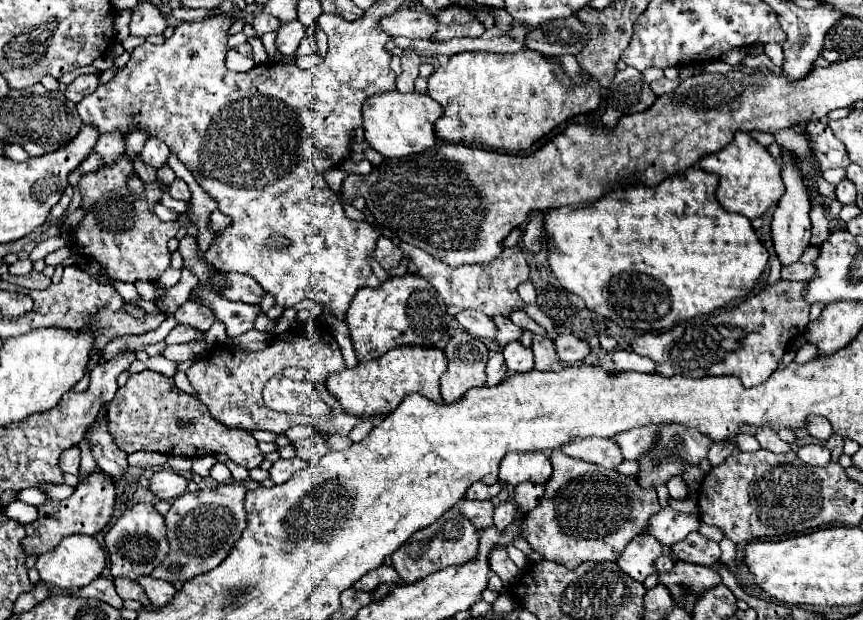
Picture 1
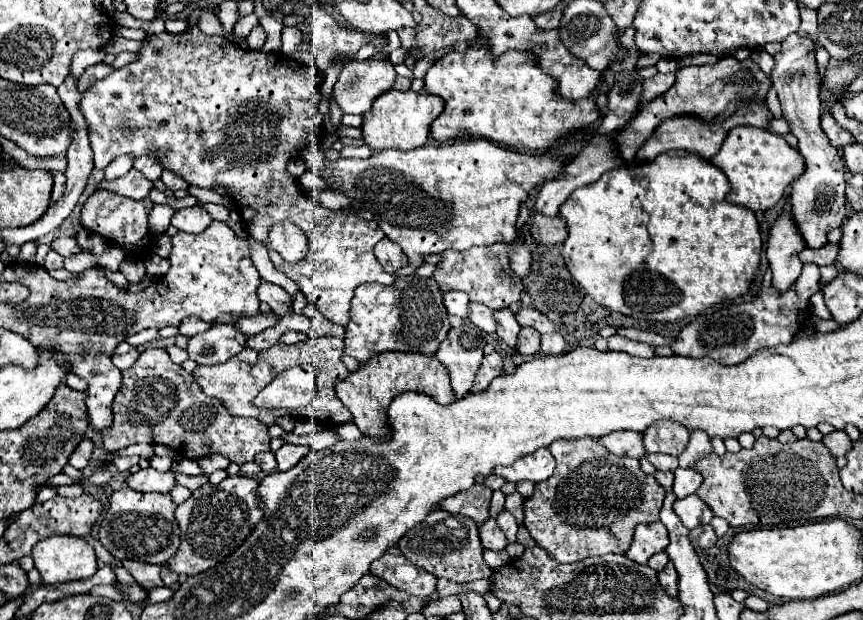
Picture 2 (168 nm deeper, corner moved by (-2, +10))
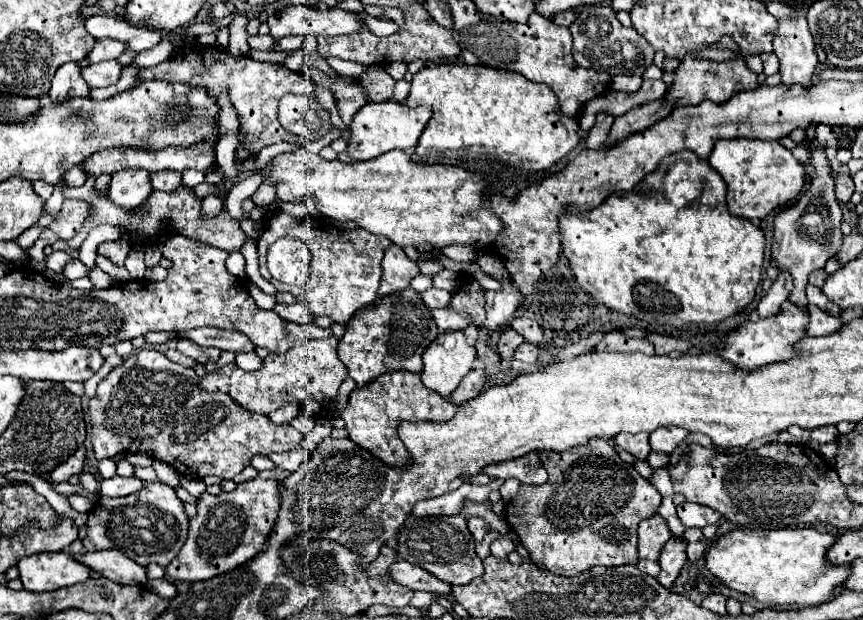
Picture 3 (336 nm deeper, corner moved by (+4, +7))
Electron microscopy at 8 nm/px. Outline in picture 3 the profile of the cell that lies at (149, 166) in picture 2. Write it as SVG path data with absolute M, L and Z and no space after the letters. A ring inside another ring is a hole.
M126 168L112 176L110 200L118 206L132 208L142 204L152 192L150 174L142 168Z

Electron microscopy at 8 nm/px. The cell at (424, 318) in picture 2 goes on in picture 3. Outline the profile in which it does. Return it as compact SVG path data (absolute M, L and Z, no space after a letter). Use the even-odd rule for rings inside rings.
M404 288L376 300L370 308L362 308L362 312L348 322L346 334L338 344L338 358L358 386L368 384L372 378L388 370L422 372L422 352L438 334L440 330L422 296L414 288Z

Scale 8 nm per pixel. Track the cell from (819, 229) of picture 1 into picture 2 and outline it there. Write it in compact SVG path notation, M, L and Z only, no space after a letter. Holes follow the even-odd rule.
M792 33L782 41L782 51L774 57L776 65L772 69L772 83L778 91L782 103L782 117L788 121L792 133L798 137L798 151L806 159L806 171L792 183L790 193L790 215L796 221L796 229L802 235L806 247L818 249L828 243L828 233L840 227L846 209L846 165L838 155L836 147L830 145L828 137L820 127L820 73L816 65L816 45L808 35Z

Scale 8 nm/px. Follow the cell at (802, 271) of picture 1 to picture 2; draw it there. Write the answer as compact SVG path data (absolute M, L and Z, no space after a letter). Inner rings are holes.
M828 243L820 249L804 249L800 255L802 263L816 263L816 265L832 265L836 259L836 253L840 251L840 243Z

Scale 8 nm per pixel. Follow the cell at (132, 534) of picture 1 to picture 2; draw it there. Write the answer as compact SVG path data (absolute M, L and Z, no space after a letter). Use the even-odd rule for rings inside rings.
M128 487L118 489L110 495L110 505L102 515L100 521L100 529L98 529L98 539L102 541L102 545L116 557L116 559L134 559L134 561L142 561L142 563L156 563L162 565L166 563L180 547L180 527L176 525L176 503L172 501L170 493L140 493L140 491L132 491Z

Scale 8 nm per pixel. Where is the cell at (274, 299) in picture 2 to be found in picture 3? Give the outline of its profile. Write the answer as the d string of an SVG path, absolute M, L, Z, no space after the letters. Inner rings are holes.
M276 304L274 306L274 312L278 316L282 316L284 320L288 322L298 322L298 324L310 324L312 322L312 316L310 316L310 310L304 306L304 304Z

